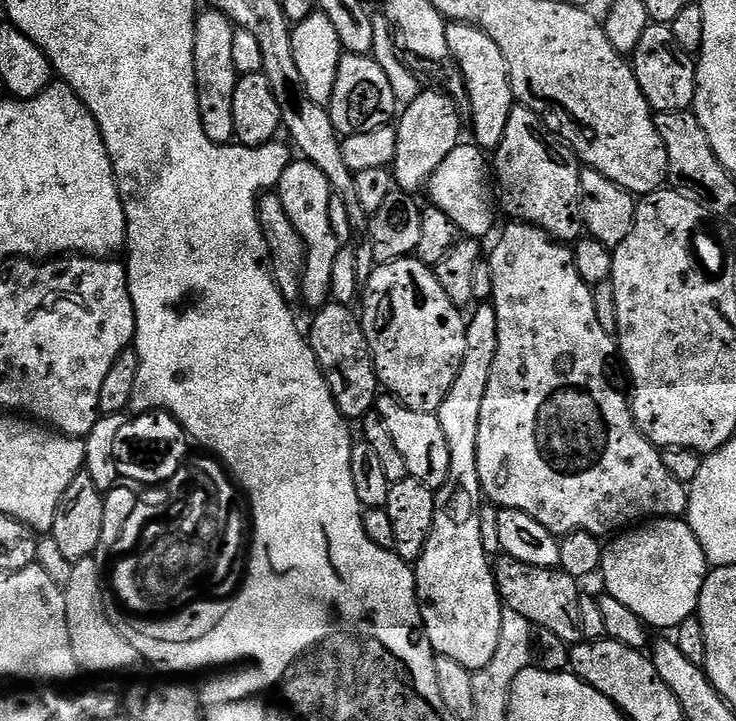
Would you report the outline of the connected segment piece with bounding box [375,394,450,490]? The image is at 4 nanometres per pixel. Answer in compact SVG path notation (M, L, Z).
M384 394L376 401L375 411L386 422L386 430L390 430L390 438L394 438L394 446L402 453L406 461L406 470L418 482L430 489L438 490L450 475L450 445L446 442L446 433L442 430L439 415L422 410L410 410L401 400L391 394Z

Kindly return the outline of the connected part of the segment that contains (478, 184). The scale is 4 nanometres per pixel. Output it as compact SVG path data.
M462 142L450 150L450 158L446 158L446 162L434 170L426 189L427 195L432 195L431 203L434 207L445 212L455 222L457 229L468 238L484 238L496 224L496 212L498 216L494 188L490 183L489 169L488 172L484 169L483 155L485 153L475 143Z

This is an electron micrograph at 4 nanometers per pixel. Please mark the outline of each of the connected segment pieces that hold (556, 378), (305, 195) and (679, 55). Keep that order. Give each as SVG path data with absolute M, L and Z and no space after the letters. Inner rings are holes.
M512 222L509 225L490 256L493 270L493 294L490 303L498 314L498 354L494 354L494 370L490 370L486 398L482 398L482 415L478 417L478 478L484 488L485 497L499 509L522 510L530 514L530 518L538 518L538 522L542 522L542 526L546 526L546 530L553 532L557 538L566 537L572 532L589 532L608 538L640 521L683 517L688 511L688 488L678 482L678 478L674 478L670 470L666 470L666 462L662 462L660 457L661 449L651 444L636 425L625 385L623 388L612 377L612 356L614 360L618 344L613 333L602 330L598 323L592 297L593 285L582 282L582 274L578 274L578 266L574 266L572 248L567 243L553 240L532 224Z
M303 158L293 159L286 166L278 185L282 206L286 206L286 214L290 214L290 222L294 222L294 230L302 234L302 242L306 246L306 266L300 293L303 303L308 303L312 310L319 310L332 300L334 258L338 258L338 250L342 246L342 241L334 238L334 229L330 227L330 198L333 194L326 174Z
M649 23L646 34L642 34L642 42L638 42L630 57L630 63L653 113L687 112L695 105L697 61L693 53L678 46L669 25Z

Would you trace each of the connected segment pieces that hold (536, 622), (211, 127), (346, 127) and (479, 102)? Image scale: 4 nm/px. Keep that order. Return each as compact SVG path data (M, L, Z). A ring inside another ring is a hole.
M501 555L495 561L494 571L505 608L518 610L518 614L522 614L522 618L526 618L536 628L554 630L554 634L558 634L558 638L562 638L570 646L584 639L584 628L580 624L582 589L573 576L561 572L559 567L530 566L506 555Z
M209 10L201 12L196 18L194 30L194 78L198 94L198 114L202 118L202 130L206 130L206 138L215 144L231 145L236 140L234 130L234 90L238 86L241 75L234 66L234 34L237 27L226 14Z
M349 52L340 60L338 82L334 82L334 94L326 107L328 113L332 115L334 126L341 137L366 134L370 130L378 130L384 124L392 124L398 112L398 103L394 96L393 87L390 86L390 81L386 78L382 66L371 55L358 52Z
M449 23L446 43L450 45L455 67L459 68L464 79L466 101L472 107L471 139L481 149L494 150L502 142L502 134L506 134L506 121L514 107L506 58L502 58L502 50L498 50L494 38L472 24Z

